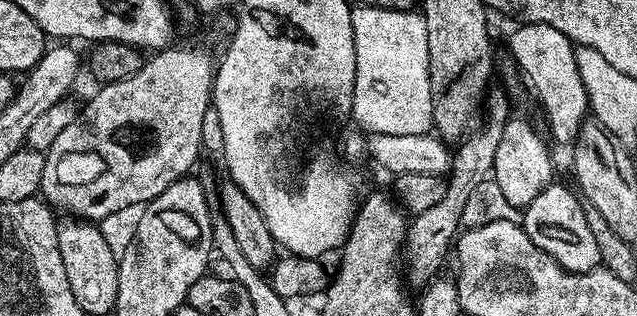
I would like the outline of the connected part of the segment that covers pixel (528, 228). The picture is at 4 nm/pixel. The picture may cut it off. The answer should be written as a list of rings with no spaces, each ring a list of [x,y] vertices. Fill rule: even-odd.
[[[547,185],[545,191],[522,210],[521,224],[535,246],[545,251],[545,255],[552,257],[562,269],[571,273],[588,273],[600,268],[601,250],[597,248],[597,239],[593,239],[593,231],[589,231],[580,194],[568,185]]]

